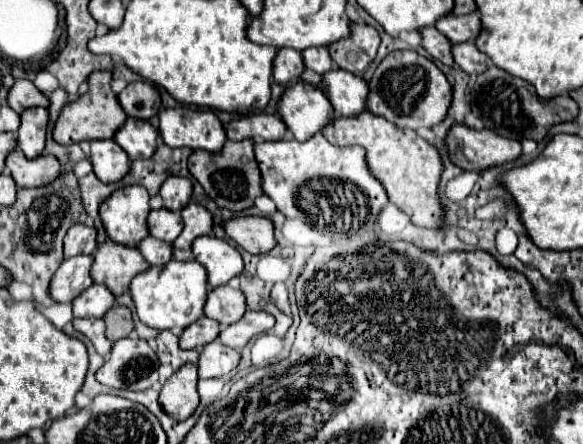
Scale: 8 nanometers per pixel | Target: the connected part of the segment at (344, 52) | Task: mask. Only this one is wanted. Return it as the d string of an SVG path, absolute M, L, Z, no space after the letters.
M351 22L349 38L333 42L333 46L329 46L329 54L341 70L363 74L365 68L375 58L379 42L381 42L379 32L373 26Z

